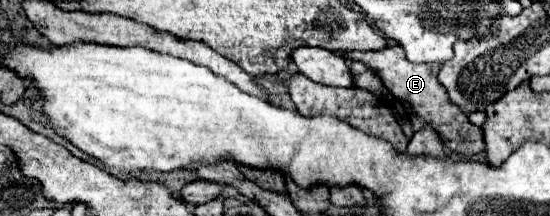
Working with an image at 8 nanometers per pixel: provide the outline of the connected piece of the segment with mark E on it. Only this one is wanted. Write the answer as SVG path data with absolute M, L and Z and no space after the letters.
M392 46L392 48L384 48L384 50L368 50L368 52L360 52L360 50L352 50L352 52L334 52L340 54L344 58L350 58L354 62L362 62L364 66L372 68L372 72L376 72L376 76L382 80L382 84L404 104L404 110L414 126L414 130L422 128L424 124L430 124L442 138L442 142L446 144L448 150L462 154L464 158L470 156L480 156L484 152L484 138L482 138L482 128L470 124L468 116L464 114L464 110L460 110L458 106L452 106L452 102L448 100L446 90L440 86L440 82L436 80L440 64L414 64L408 62L402 46Z

